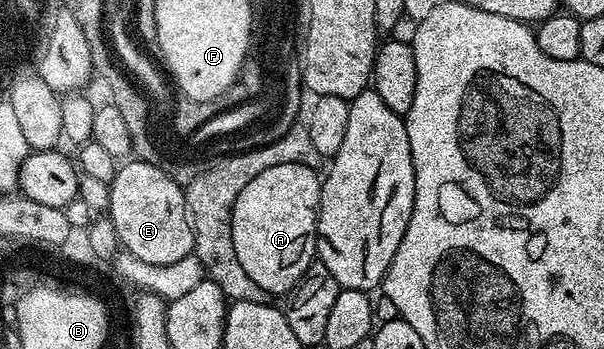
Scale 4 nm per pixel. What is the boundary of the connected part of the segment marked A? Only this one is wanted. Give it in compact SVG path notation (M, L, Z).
M303 165L269 166L237 195L232 207L232 238L237 259L261 290L290 293L317 256L318 171Z

